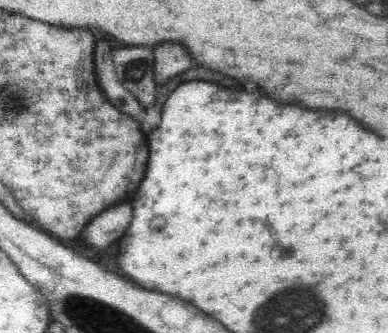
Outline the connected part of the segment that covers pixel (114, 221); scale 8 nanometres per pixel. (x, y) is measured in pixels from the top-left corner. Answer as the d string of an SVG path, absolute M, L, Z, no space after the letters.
M128 203L99 212L83 228L83 241L94 250L109 249L113 242L117 242L124 235L130 219L132 207Z

